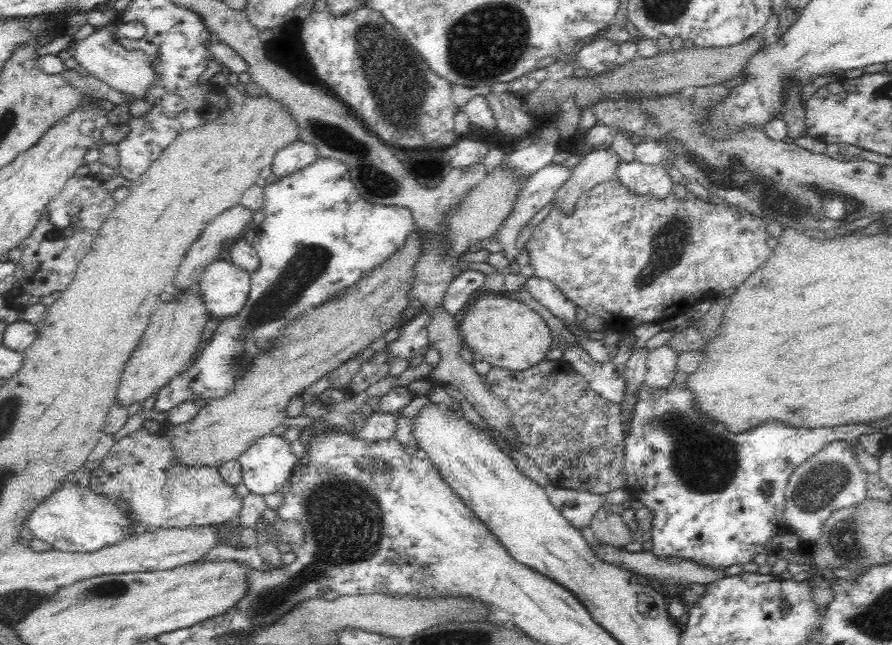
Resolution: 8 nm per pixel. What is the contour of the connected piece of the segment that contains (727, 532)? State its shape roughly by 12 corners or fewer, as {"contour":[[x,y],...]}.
{"contour":[[684,384],[622,419],[625,488],[660,559],[728,568],[791,533],[794,470],[872,434],[734,434]]}

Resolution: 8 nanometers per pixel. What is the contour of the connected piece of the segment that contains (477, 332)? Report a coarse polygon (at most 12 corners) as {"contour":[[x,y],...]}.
{"contour":[[489,291],[459,324],[492,367],[526,370],[551,349],[546,321]]}

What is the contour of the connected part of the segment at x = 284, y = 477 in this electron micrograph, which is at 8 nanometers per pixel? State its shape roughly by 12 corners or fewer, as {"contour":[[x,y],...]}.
{"contour":[[281,435],[257,438],[237,459],[250,494],[285,486],[297,446]]}

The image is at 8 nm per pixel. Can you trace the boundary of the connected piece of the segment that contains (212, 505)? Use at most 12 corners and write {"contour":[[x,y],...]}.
{"contour":[[143,427],[115,442],[87,487],[142,530],[239,523],[216,468],[174,459]]}

